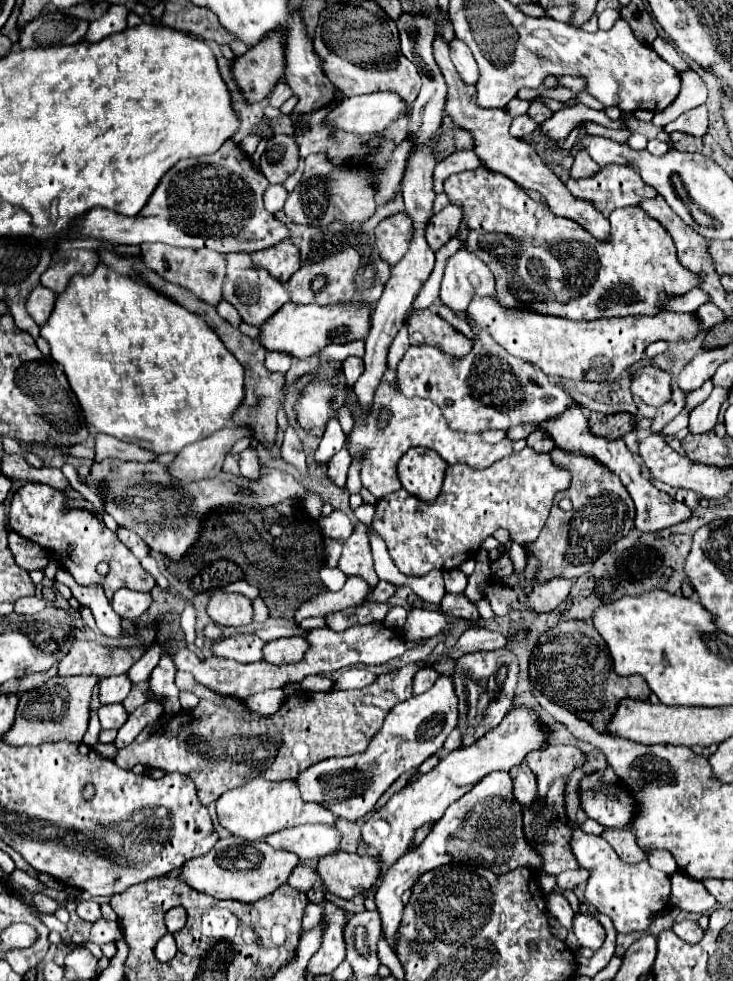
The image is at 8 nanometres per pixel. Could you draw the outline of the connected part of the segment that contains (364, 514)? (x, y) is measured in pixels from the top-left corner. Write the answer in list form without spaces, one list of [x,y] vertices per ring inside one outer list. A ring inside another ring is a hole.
[[[361,505],[357,511],[355,511],[355,517],[361,521],[361,523],[365,523],[369,529],[371,529],[371,521],[373,521],[373,515],[375,515],[375,507],[371,507],[371,505]]]

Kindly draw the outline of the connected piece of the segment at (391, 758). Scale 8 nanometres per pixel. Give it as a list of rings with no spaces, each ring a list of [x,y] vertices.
[[[441,675],[435,685],[417,697],[411,697],[389,711],[381,731],[371,739],[363,753],[351,757],[325,759],[305,771],[299,771],[297,785],[305,801],[317,801],[337,817],[357,821],[373,811],[379,797],[401,775],[419,767],[427,757],[437,753],[447,735],[457,727],[457,695],[449,675]]]

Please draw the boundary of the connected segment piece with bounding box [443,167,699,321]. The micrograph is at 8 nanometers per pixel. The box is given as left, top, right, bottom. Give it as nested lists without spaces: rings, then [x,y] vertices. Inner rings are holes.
[[[479,167],[479,169],[473,169],[473,171],[463,171],[463,173],[455,173],[451,175],[445,183],[445,193],[449,195],[449,201],[451,203],[457,203],[457,207],[463,209],[463,225],[469,229],[469,237],[467,237],[467,251],[473,251],[487,267],[491,267],[493,275],[495,275],[495,283],[497,283],[497,301],[503,305],[503,307],[509,307],[509,309],[529,309],[529,311],[537,311],[541,315],[557,315],[557,317],[565,317],[565,319],[573,319],[573,321],[581,321],[581,319],[601,319],[601,317],[629,317],[629,315],[655,315],[659,313],[659,305],[657,303],[657,295],[659,293],[667,293],[667,295],[683,295],[687,293],[691,287],[697,287],[697,277],[695,273],[687,271],[679,261],[677,261],[677,255],[675,255],[675,245],[673,237],[669,235],[669,231],[657,223],[655,219],[651,219],[641,207],[625,207],[625,209],[617,209],[613,211],[611,215],[611,239],[607,243],[597,243],[579,223],[573,223],[571,219],[565,219],[565,217],[555,217],[551,213],[551,209],[545,205],[545,203],[537,203],[533,201],[525,191],[523,187],[519,187],[515,181],[511,181],[509,177],[505,175],[499,175],[499,173],[493,173],[493,171],[487,171],[485,167]]]

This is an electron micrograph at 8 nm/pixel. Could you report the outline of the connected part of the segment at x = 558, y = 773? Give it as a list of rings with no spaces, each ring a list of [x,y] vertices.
[[[551,745],[541,751],[533,751],[525,757],[529,769],[537,777],[537,799],[531,803],[531,807],[521,805],[523,813],[523,833],[527,843],[535,849],[535,853],[541,857],[541,871],[549,875],[559,875],[567,869],[577,869],[579,863],[569,847],[573,829],[567,819],[565,811],[565,785],[569,775],[585,765],[585,753],[573,745]]]

